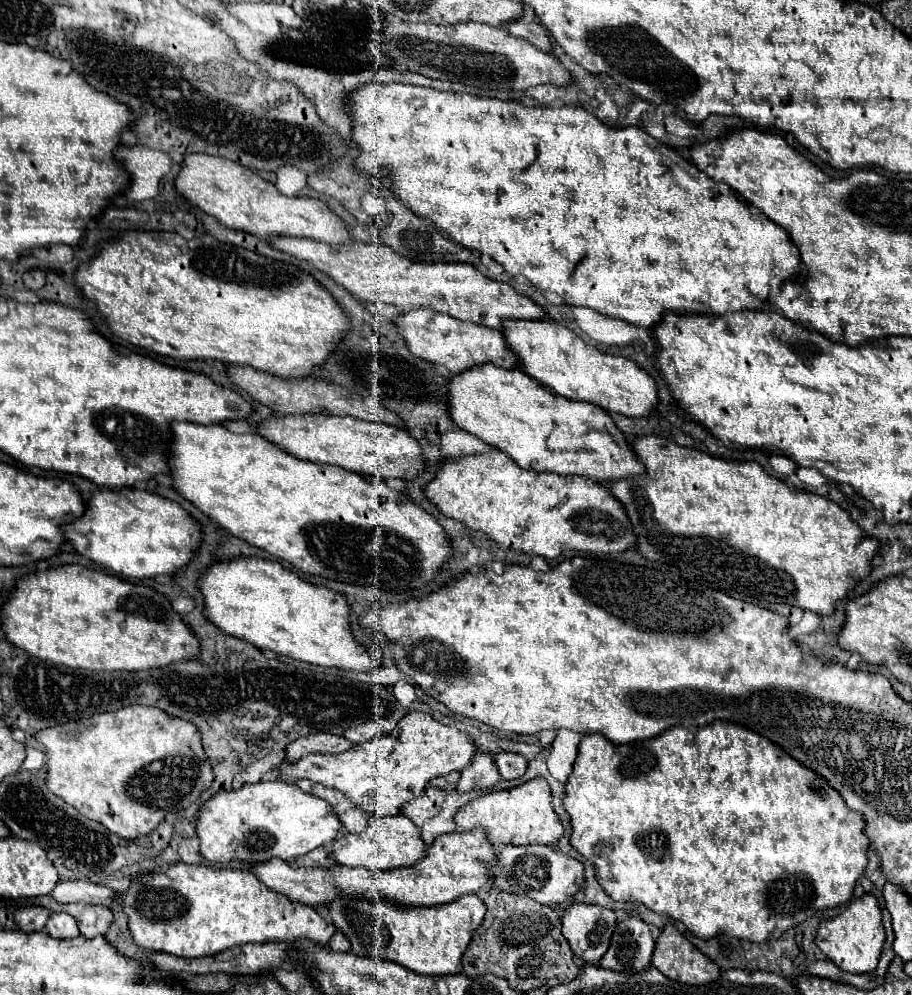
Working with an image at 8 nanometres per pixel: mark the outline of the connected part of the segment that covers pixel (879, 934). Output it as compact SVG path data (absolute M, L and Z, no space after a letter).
M863 895L849 903L849 907L833 919L819 925L815 943L817 947L843 971L869 973L875 971L885 941L885 929L881 923L881 909L875 895Z

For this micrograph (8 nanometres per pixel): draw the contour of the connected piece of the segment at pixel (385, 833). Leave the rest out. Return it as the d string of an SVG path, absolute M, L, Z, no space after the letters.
M393 815L393 817L381 817L369 821L367 829L351 835L345 833L335 843L331 843L331 859L339 865L349 867L367 867L371 871L387 871L397 867L409 867L425 857L425 843L419 835L419 829L413 825L413 821L405 815Z

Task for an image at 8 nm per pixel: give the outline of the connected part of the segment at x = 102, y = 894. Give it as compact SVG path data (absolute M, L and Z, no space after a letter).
M67 879L57 883L57 887L53 889L53 899L57 903L91 903L111 907L115 901L115 891L89 881Z

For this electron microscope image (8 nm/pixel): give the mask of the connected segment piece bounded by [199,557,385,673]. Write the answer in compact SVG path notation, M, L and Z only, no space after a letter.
M237 557L231 561L215 563L199 581L201 593L205 597L205 615L227 635L247 639L259 649L269 649L285 657L307 661L321 667L337 667L345 671L373 671L383 665L383 649L367 651L361 643L355 641L351 631L351 607L345 595L331 591L321 585L303 581L297 573L285 569L279 561L261 559L261 557Z

